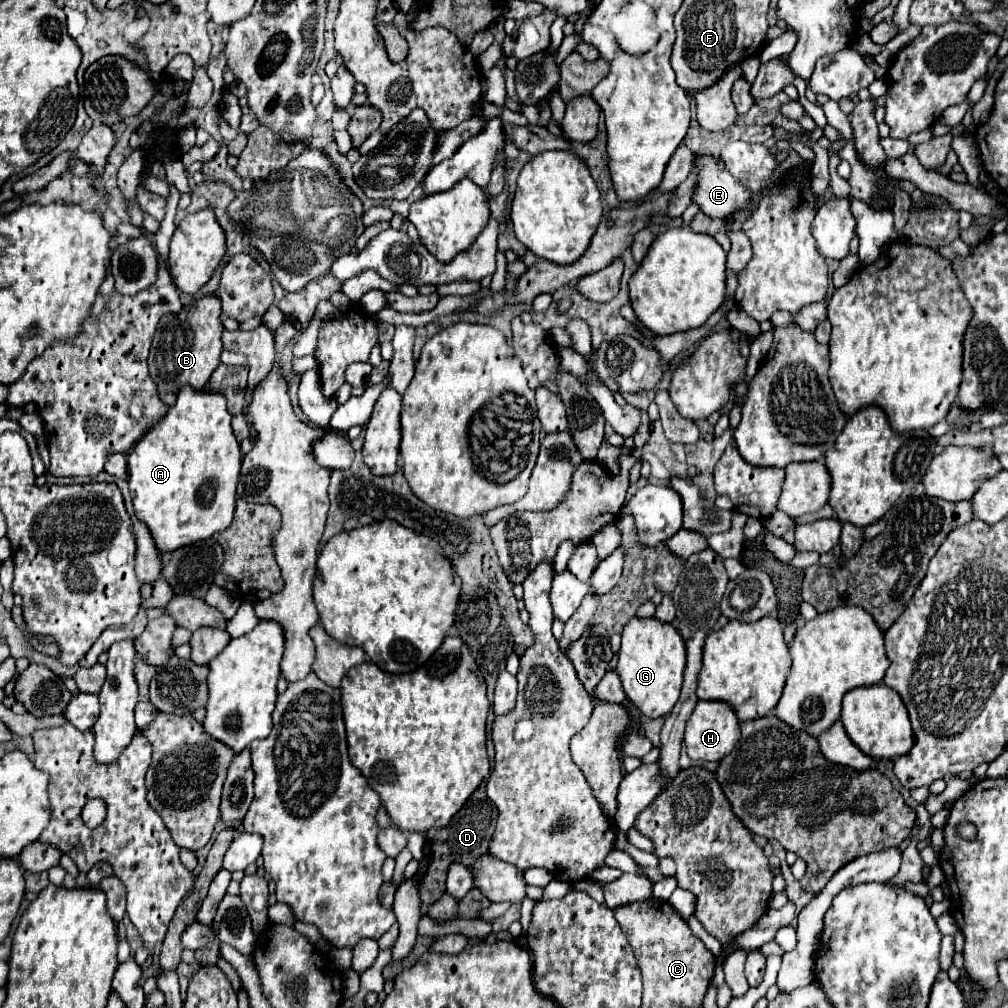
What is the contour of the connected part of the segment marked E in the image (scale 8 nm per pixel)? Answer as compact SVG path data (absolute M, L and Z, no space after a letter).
M700 153L696 157L696 165L700 167L700 179L694 195L694 203L704 211L708 217L720 217L728 219L734 211L744 207L752 195L742 187L742 183L736 183L728 171L724 171L718 165L718 159Z

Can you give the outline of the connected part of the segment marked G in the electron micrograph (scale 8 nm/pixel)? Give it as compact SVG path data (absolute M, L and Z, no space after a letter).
M632 617L626 623L618 657L618 673L624 693L646 717L666 717L672 711L680 695L684 665L686 647L682 647L682 639L670 623L662 623L656 617Z

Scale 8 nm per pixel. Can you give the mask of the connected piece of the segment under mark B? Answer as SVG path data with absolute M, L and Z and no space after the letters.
M206 295L190 305L184 305L180 313L164 315L160 319L152 341L148 365L150 365L150 377L158 385L160 397L166 405L174 405L182 385L204 389L210 375L220 365L222 333L224 333L220 315L222 315L220 299L216 295Z

